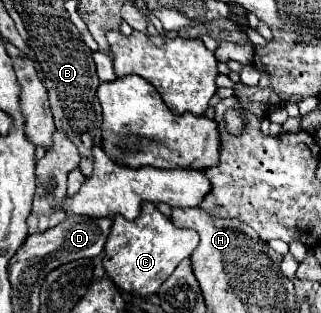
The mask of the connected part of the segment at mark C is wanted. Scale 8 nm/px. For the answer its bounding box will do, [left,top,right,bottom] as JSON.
[103,203,199,297]

